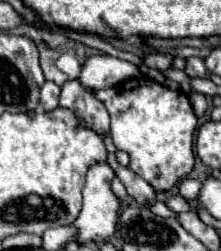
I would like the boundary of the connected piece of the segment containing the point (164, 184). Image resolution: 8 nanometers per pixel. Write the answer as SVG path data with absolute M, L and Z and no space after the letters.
M142 75L116 87L94 91L110 113L110 137L118 151L130 155L130 169L146 179L156 191L170 191L194 169L194 131L198 119L184 91L168 89Z

